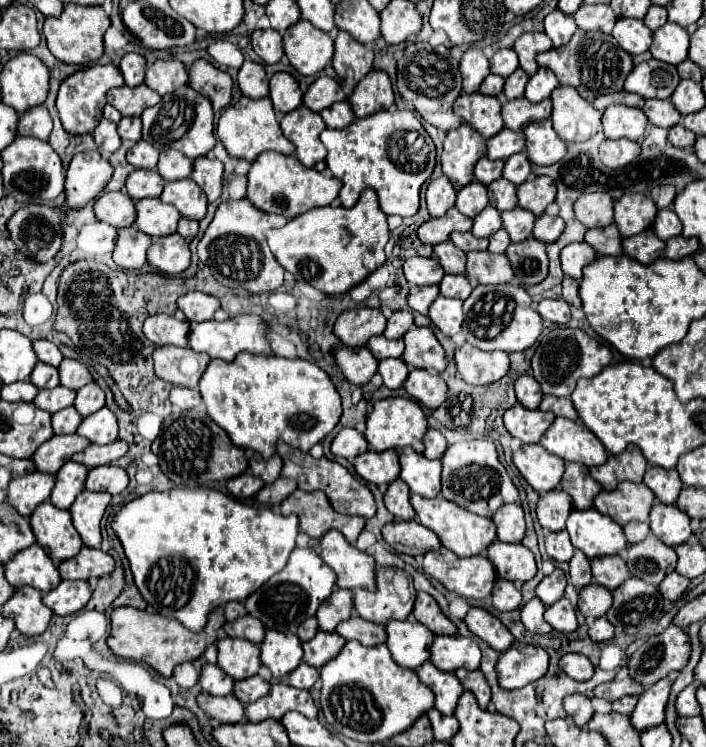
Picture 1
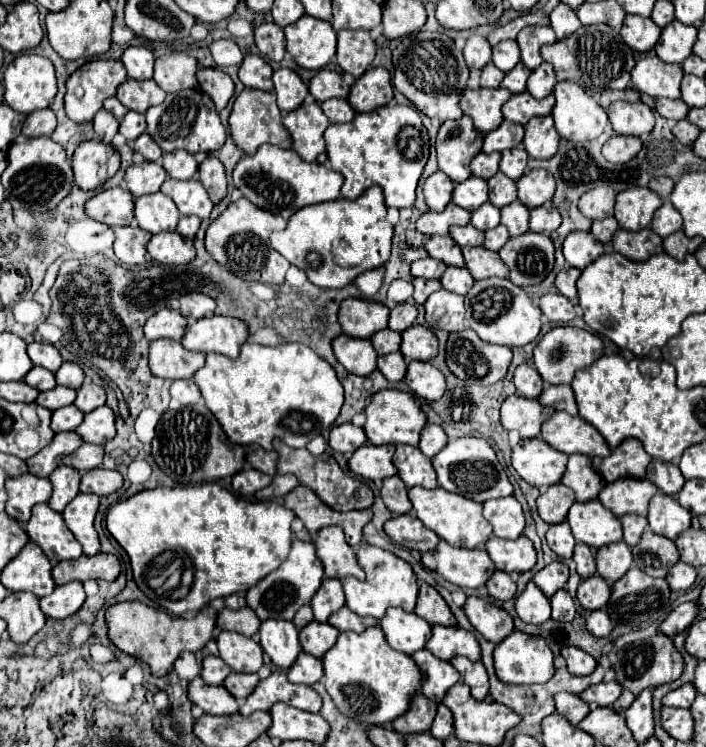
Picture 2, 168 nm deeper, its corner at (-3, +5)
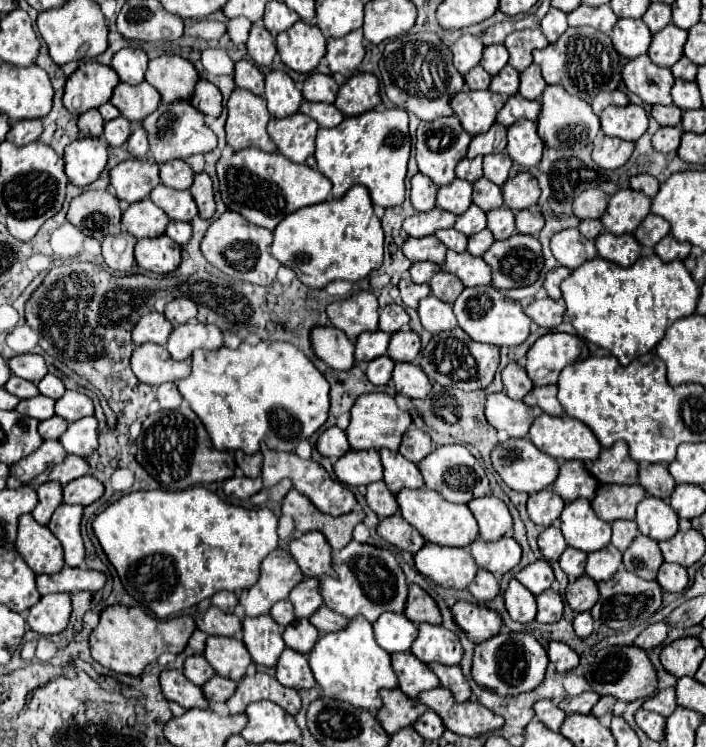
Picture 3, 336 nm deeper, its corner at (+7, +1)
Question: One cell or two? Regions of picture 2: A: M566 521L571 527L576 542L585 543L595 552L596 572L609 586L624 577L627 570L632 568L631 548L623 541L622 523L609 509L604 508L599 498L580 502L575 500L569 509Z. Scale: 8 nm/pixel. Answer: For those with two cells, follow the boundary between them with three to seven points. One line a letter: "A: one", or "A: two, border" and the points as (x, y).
A: two, border (622, 540), (601, 546), (595, 553)

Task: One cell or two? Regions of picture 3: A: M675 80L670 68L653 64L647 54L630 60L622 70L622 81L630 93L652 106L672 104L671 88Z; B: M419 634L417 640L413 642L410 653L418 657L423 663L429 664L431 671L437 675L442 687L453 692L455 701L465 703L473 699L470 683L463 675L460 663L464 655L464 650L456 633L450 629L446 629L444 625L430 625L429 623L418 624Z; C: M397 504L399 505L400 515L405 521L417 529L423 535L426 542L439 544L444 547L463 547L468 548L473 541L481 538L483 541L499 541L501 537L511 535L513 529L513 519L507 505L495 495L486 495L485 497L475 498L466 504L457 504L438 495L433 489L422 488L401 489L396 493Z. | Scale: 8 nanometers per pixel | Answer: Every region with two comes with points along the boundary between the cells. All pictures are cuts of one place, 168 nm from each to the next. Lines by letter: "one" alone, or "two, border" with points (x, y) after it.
A: one
B: two, border (429, 664), (436, 661), (459, 666)
C: two, border (466, 503), (476, 521), (480, 537)

